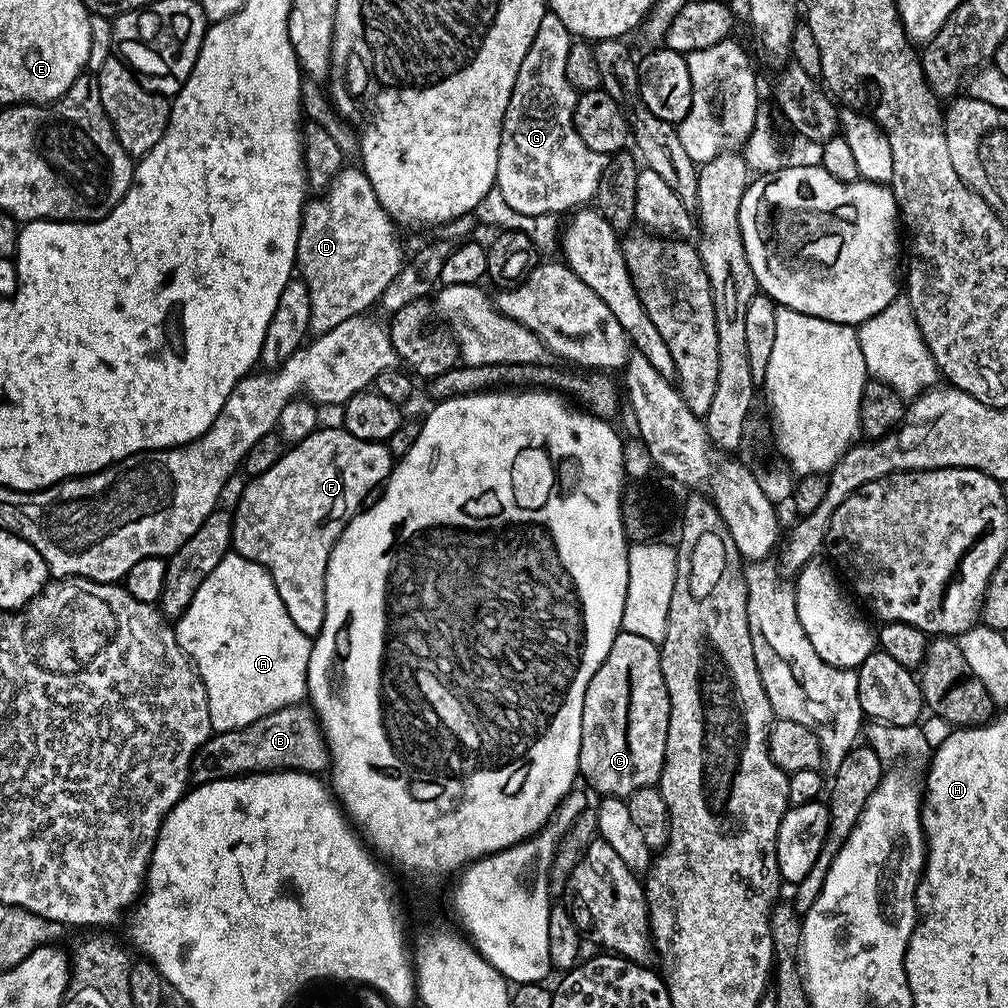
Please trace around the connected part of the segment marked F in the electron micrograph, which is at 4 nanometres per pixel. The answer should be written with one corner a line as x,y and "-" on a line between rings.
325,426
317,427
316,431
311,432
305,440
291,445
291,447
281,454
278,458
278,462
274,462
274,466
270,466
270,470
251,477
251,479
247,481
248,485
245,486
244,493
240,496
240,501
237,502
236,508
234,507
234,511
232,512
231,551
237,552
242,558
246,558
250,562
254,562
268,571
270,578
274,582
274,586
278,590
278,594
282,598
282,602
286,606
286,610
290,614
290,618
294,618
298,630
302,630
302,634
313,638
322,630
322,622
326,618
326,566
330,562
330,554
334,550
334,546
338,542
338,538
342,534
344,527
352,521
352,517
355,516
357,512
361,511
365,501
387,481
394,467
394,459
391,453
388,452
387,443
379,440
354,438
354,434
350,434
343,426
336,426
336,428
324,427

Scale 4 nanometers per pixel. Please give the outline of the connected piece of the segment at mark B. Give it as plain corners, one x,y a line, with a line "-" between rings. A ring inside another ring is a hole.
307,703
291,704
266,718
258,718
250,726
238,730
217,732
197,750
192,760
191,779
196,784
209,784
215,780
228,780
232,776
251,776
258,772
310,772
324,774
329,771
330,757
324,731
316,713

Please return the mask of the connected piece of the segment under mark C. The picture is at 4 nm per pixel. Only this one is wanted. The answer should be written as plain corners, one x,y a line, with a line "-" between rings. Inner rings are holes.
621,630
586,686
579,775
601,797
627,798
634,790
653,787
662,774
669,726
670,694
662,678
659,647
650,638

